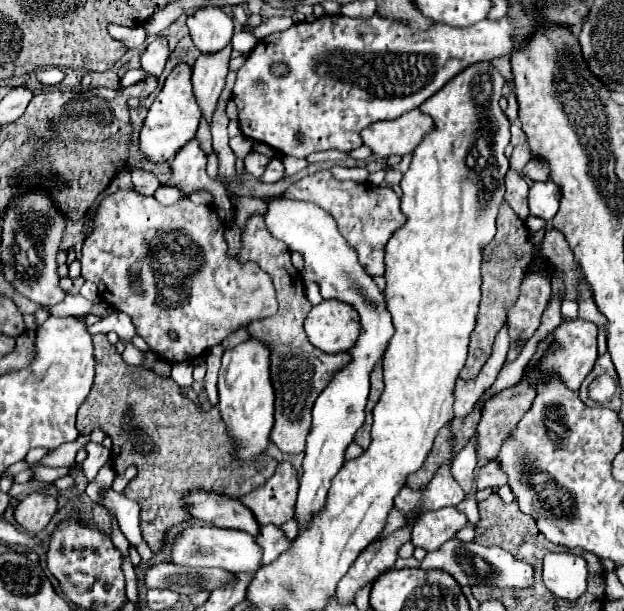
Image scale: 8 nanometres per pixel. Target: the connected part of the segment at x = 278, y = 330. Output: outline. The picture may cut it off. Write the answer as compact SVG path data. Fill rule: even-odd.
M252 216L246 222L246 228L242 232L242 250L240 260L252 260L264 268L274 280L276 294L278 294L278 312L274 316L256 320L248 326L248 332L252 338L258 338L268 344L272 350L272 384L276 390L276 422L272 428L272 444L276 444L282 452L288 454L300 454L306 446L306 436L312 426L312 406L318 394L324 390L324 386L332 380L332 374L336 370L342 370L348 366L348 360L352 356L348 352L340 354L326 354L322 350L316 350L304 332L304 320L308 312L312 310L312 304L304 296L304 282L300 278L300 272L290 262L290 250L284 246L284 242L272 238L268 232L262 216Z

